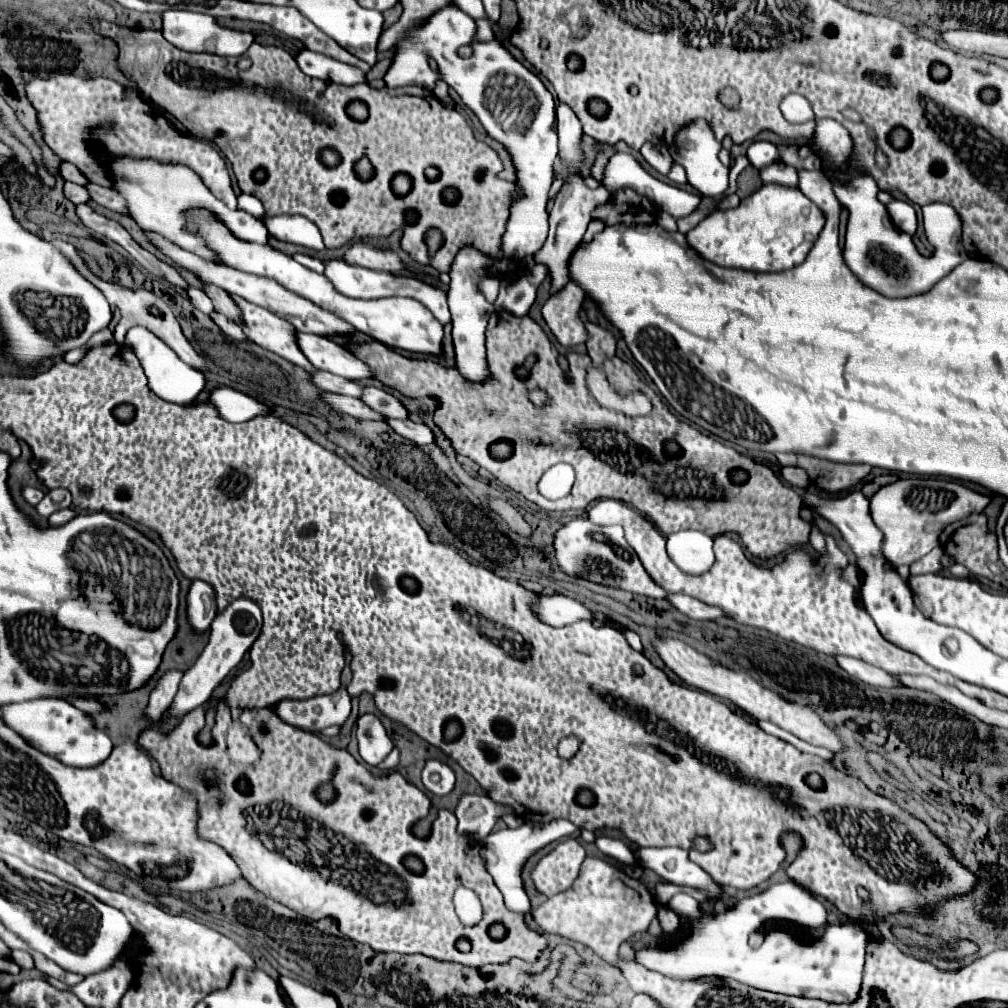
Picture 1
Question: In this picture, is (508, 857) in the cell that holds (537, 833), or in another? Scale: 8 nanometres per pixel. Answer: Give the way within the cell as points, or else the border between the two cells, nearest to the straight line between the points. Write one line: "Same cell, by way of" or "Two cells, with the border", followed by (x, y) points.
Same cell, by way of (522, 846)

